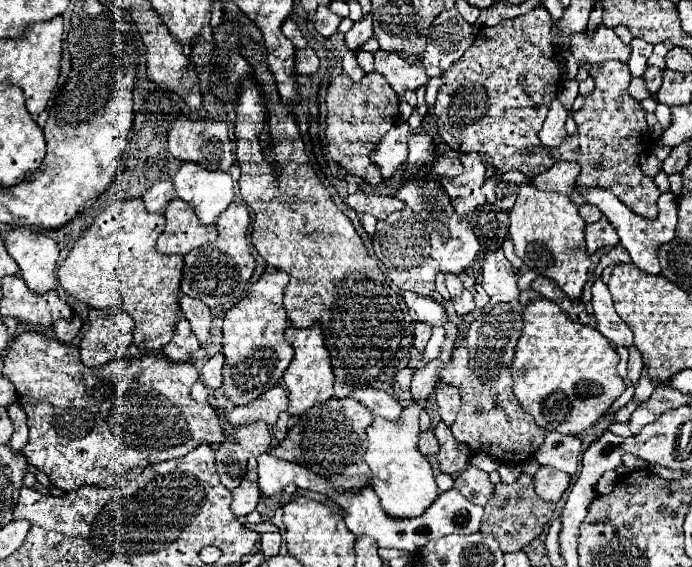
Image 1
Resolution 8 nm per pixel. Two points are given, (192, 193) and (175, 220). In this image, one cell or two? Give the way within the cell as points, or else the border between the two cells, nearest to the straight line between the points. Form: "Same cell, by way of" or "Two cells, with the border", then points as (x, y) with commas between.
Two cells, with the border (175, 197), (181, 198), (184, 202), (190, 204), (202, 224), (215, 225)

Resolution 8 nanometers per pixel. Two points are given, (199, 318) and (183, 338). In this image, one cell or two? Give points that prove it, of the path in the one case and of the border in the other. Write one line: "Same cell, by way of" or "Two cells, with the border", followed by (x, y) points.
Two cells, with the border (183, 317), (190, 323), (192, 332), (196, 335), (196, 338), (198, 338), (198, 340), (201, 343)

